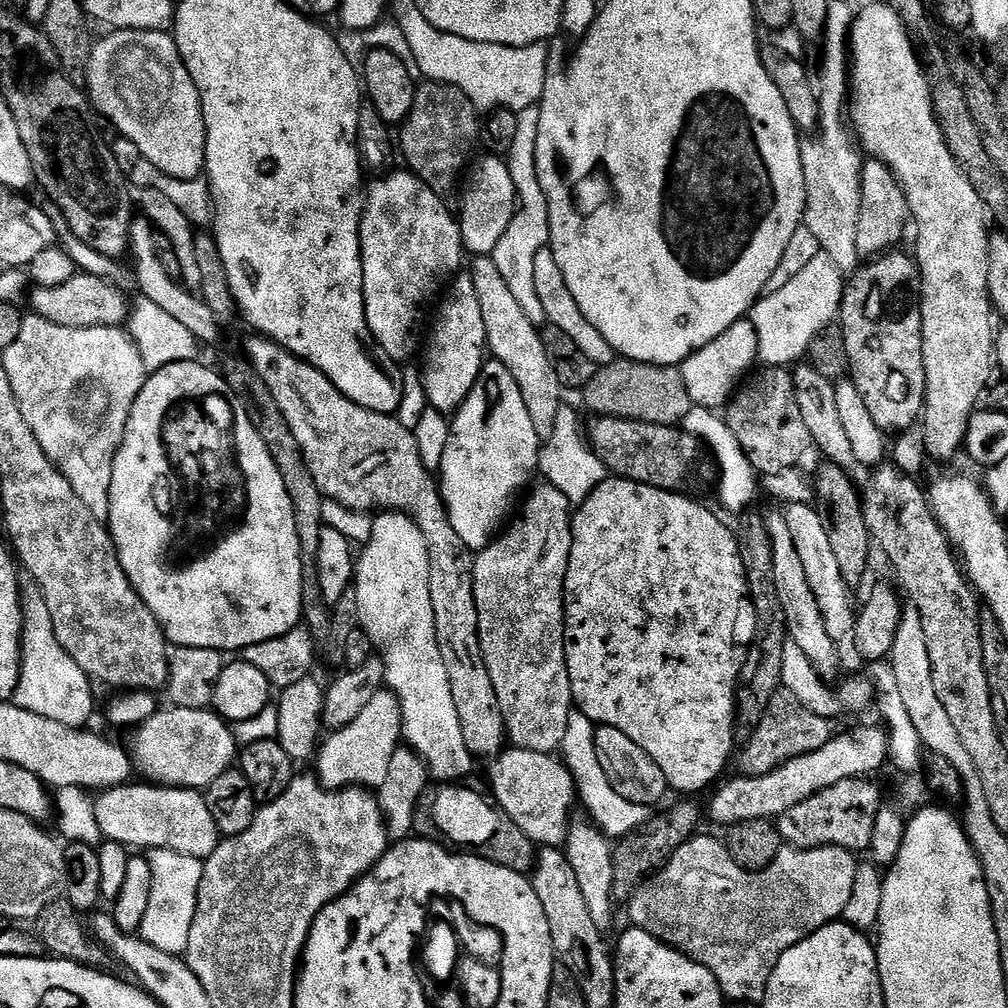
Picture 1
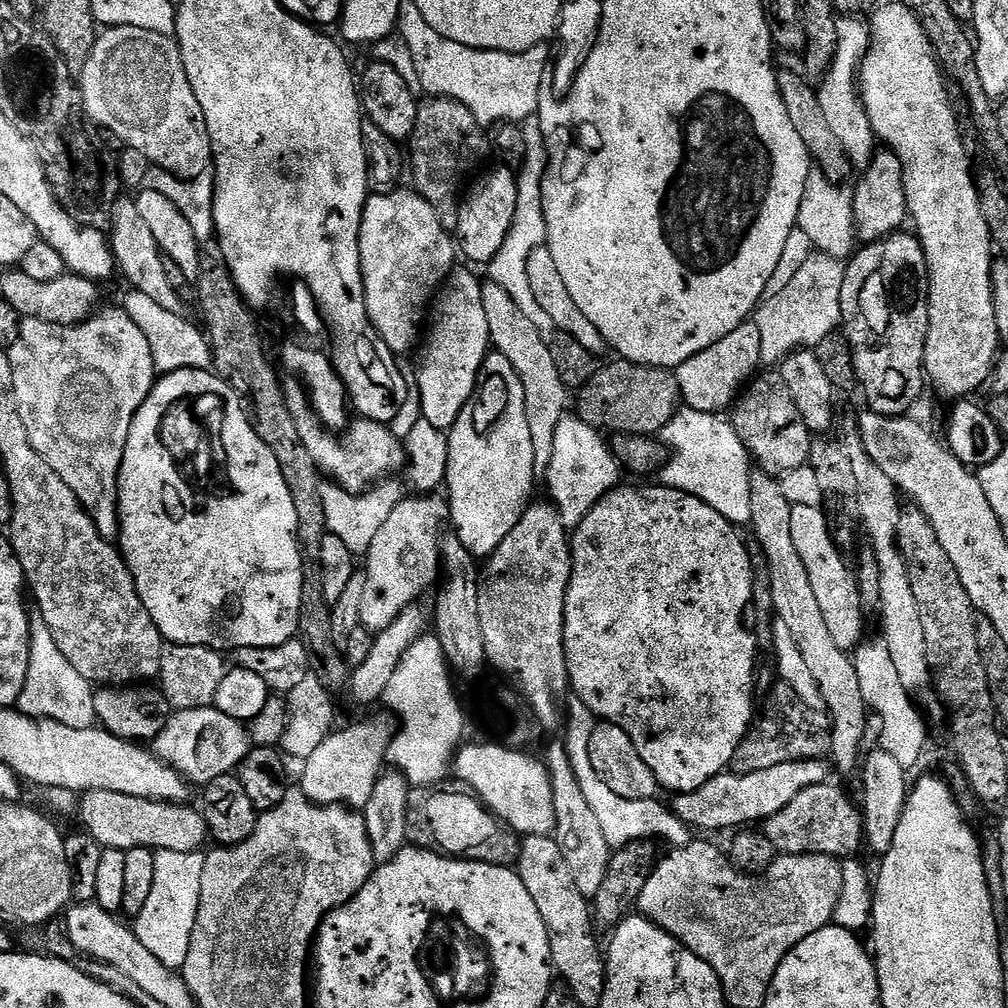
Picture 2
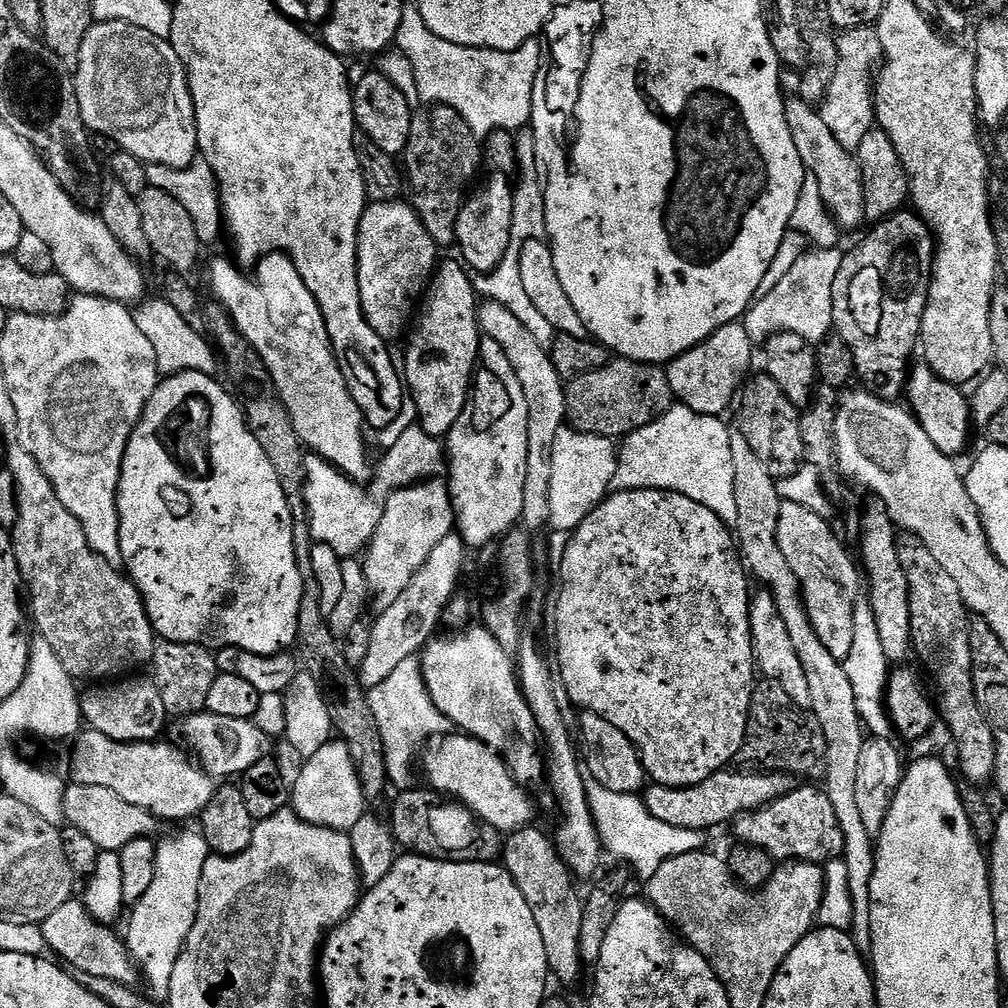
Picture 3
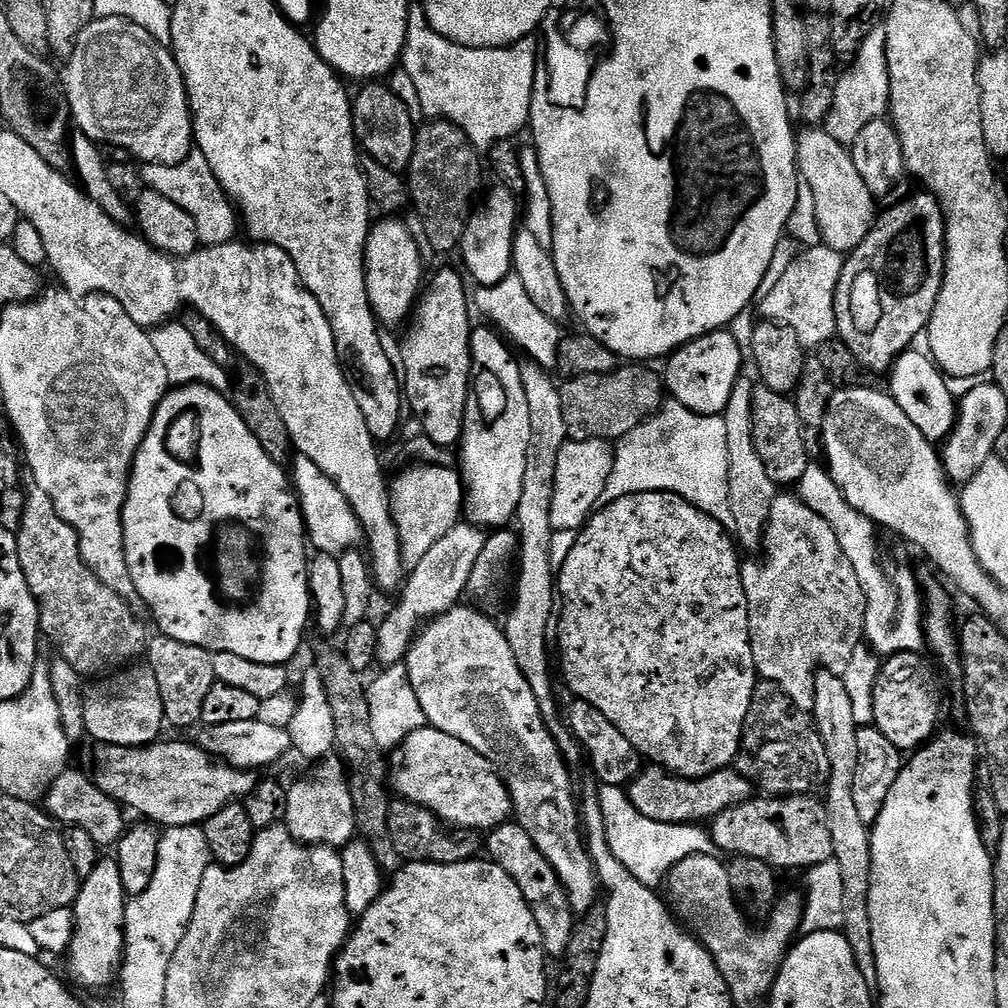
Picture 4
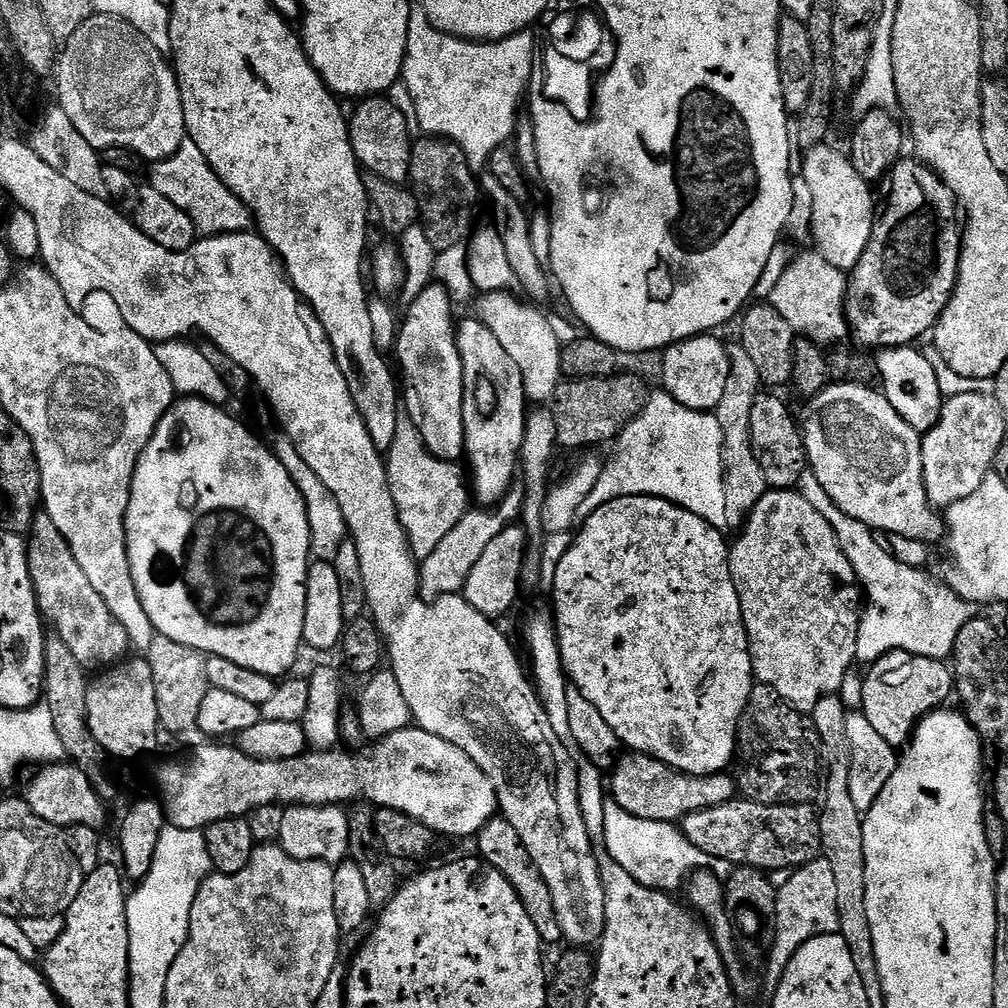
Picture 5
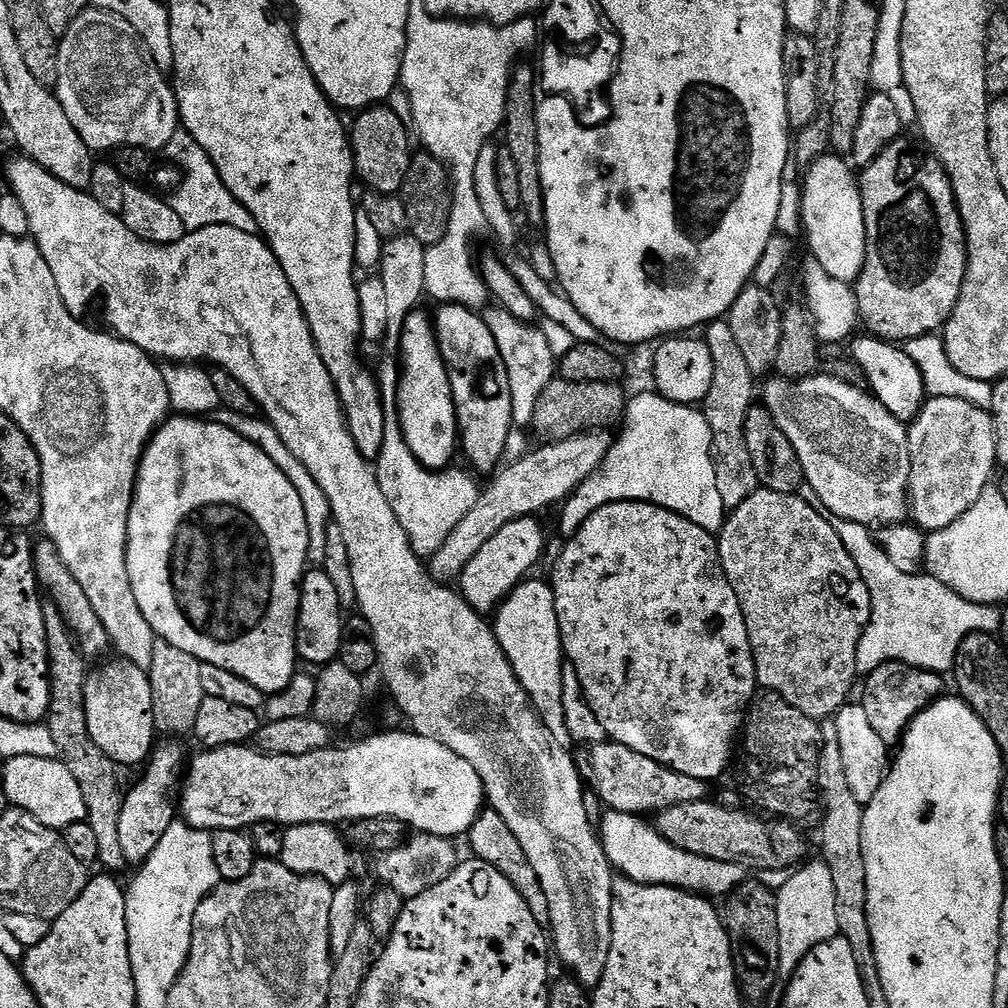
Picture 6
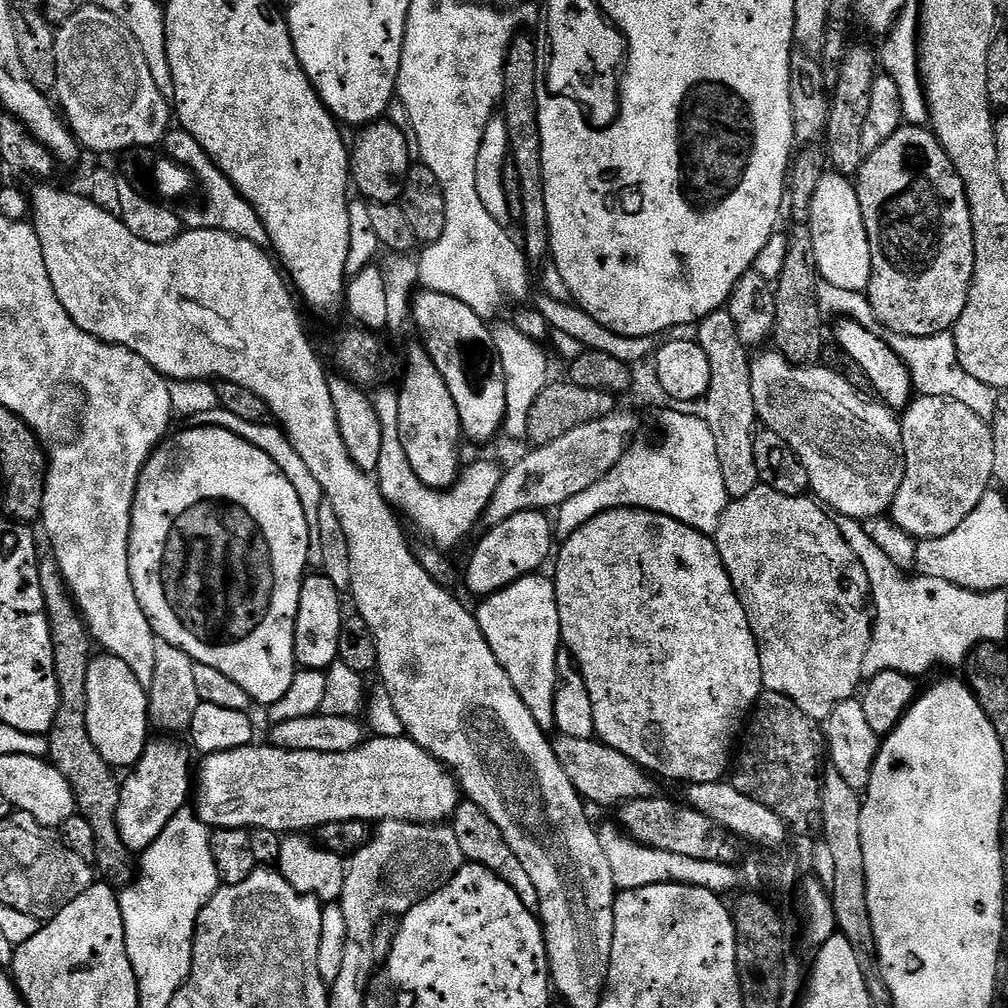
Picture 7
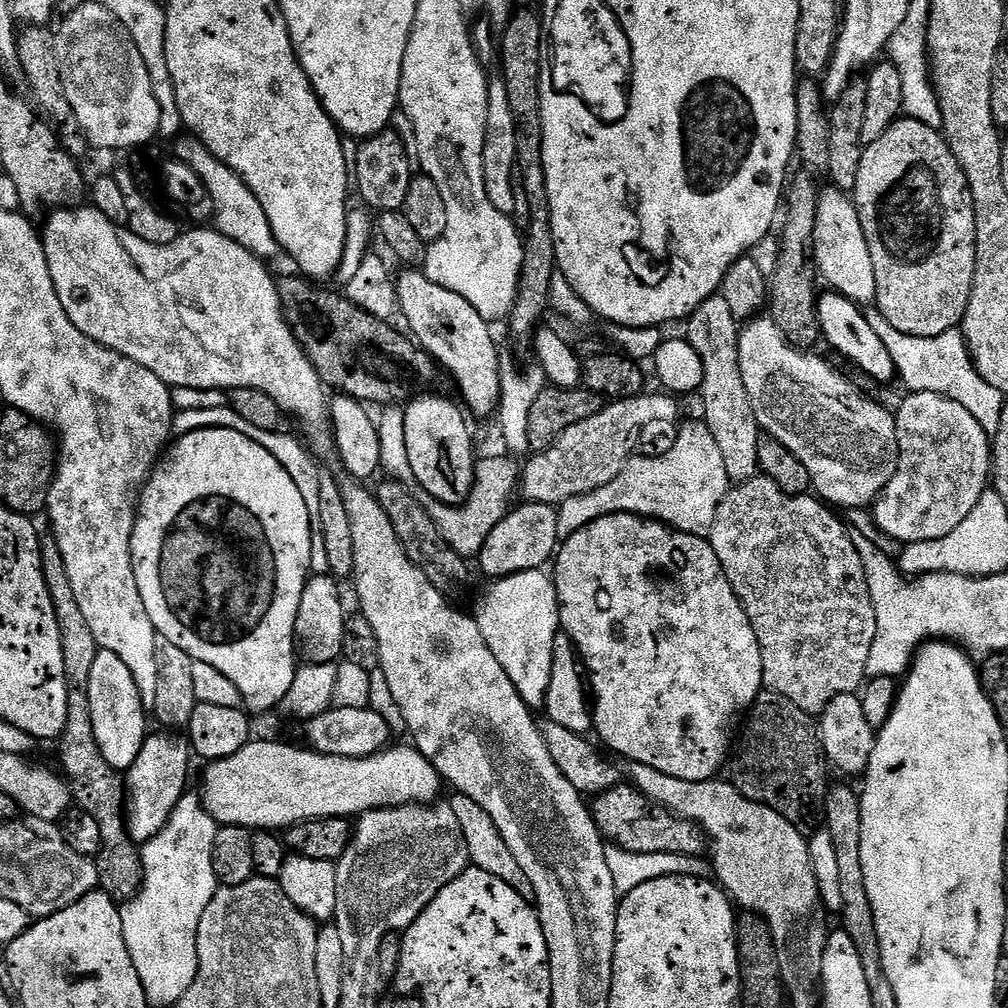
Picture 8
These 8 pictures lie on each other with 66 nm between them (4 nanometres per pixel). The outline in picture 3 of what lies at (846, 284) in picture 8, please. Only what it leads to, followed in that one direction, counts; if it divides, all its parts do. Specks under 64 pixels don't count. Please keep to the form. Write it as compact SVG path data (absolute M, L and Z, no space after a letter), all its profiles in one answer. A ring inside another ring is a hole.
M792 94L784 101L786 122L790 126L790 138L794 138L794 146L798 150L798 158L802 158L807 175L818 178L818 188L822 190L823 201L828 213L836 219L841 229L856 228L865 223L864 219L864 183L860 173L860 161L853 153L847 152L830 134L826 122L822 122L819 111L806 103L799 94Z

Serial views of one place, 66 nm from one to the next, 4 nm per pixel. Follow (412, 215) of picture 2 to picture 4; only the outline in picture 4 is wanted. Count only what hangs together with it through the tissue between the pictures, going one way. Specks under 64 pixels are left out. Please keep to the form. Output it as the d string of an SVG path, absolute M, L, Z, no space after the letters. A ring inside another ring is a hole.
M380 218L380 220L371 225L368 229L368 241L364 247L364 277L366 278L366 290L368 291L368 301L372 307L372 312L381 325L400 324L411 317L417 303L418 297L422 292L422 285L425 283L424 260L422 249L418 242L411 237L407 230L405 221L400 218Z

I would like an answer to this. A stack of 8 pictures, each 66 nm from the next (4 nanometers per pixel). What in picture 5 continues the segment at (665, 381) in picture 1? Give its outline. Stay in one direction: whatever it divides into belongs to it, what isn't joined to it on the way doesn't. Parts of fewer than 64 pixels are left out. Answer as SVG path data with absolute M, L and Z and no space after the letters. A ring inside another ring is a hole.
M617 374L589 380L565 379L556 387L550 401L554 426L558 426L557 445L564 448L588 448L599 440L615 441L622 429L637 416L650 399L648 388L636 376Z

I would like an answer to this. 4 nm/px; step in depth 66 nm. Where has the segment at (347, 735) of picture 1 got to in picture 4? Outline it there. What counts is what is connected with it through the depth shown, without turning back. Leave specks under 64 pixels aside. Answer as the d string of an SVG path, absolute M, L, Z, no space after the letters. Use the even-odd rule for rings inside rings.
M328 758L319 765L313 780L300 780L288 788L284 824L293 840L301 844L326 844L330 848L343 849L357 835L355 824L355 802L349 781L344 778L346 768L339 759Z

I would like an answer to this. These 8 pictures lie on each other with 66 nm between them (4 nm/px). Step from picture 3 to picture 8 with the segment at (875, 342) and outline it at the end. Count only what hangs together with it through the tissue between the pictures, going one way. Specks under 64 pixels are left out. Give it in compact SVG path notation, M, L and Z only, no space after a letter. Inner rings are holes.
M901 118L895 120L878 138L878 142L870 142L862 154L862 162L858 166L856 186L854 189L854 203L858 210L858 218L862 222L862 230L866 234L866 246L870 246L870 262L874 262L874 282L876 283L875 307L894 326L894 330L902 330L902 334L918 335L930 338L934 335L945 334L951 328L961 327L966 306L970 302L974 270L976 269L976 215L974 214L974 198L970 194L970 182L966 182L966 174L962 166L958 166L958 158L950 150L947 140L937 129L922 126L922 122Z

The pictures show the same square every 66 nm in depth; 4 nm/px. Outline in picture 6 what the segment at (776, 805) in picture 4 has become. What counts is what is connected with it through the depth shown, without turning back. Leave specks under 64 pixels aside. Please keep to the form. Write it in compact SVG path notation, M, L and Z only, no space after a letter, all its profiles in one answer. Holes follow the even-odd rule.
M709 798L686 802L682 806L670 806L655 813L656 832L662 834L666 842L690 854L698 854L702 858L718 862L742 864L749 870L765 868L768 872L776 872L779 868L791 869L809 855L808 844L793 821L765 818L755 811L743 812L740 808L727 808L724 804L715 804L714 800Z

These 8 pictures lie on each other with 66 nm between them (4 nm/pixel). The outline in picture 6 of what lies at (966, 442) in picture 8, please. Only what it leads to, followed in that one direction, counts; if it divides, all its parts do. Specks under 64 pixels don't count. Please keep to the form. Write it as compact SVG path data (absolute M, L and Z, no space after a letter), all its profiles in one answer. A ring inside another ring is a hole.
M932 396L926 407L908 428L908 441L912 465L910 466L910 482L908 498L910 516L914 524L925 533L936 533L950 526L964 512L970 510L974 502L989 487L992 471L997 471L996 463L996 430L992 421L992 413L988 408L963 401L962 398Z

